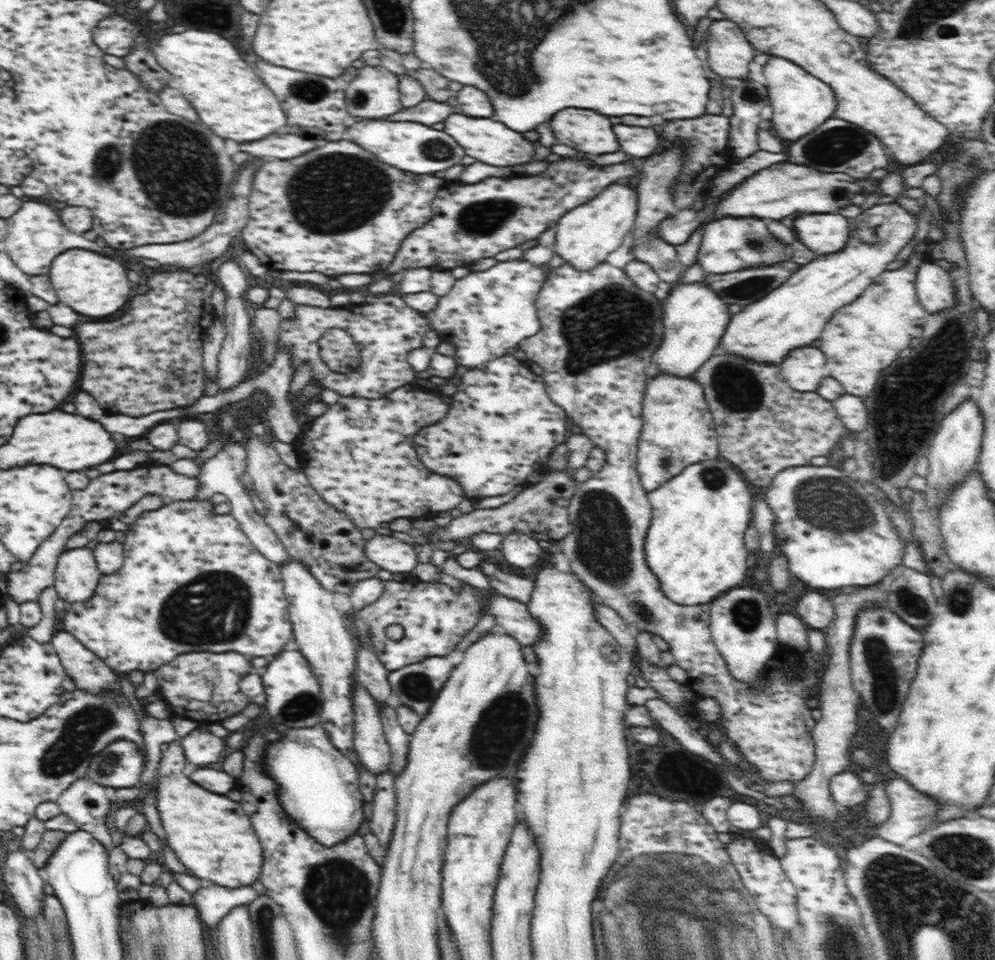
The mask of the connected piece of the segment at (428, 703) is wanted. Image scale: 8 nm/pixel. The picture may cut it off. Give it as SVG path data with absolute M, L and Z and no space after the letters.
M434 656L389 671L387 677L402 705L427 714L454 667L447 657Z

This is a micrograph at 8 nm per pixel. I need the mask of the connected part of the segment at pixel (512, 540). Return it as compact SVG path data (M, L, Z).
M522 531L503 535L500 549L504 558L514 566L526 568L540 563L541 548L538 546L538 539Z

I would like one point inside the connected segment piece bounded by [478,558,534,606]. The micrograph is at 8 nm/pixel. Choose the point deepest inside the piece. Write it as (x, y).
(520, 589)

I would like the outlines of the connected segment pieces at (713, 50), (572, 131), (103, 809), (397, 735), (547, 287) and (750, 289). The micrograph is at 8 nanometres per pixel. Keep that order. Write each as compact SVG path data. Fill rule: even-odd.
M718 20L708 32L708 58L712 70L722 78L748 80L748 64L755 56L755 48L730 20Z
M576 108L560 112L552 120L552 130L562 144L584 154L612 154L620 150L610 120L598 112L576 112Z
M86 775L68 786L58 797L57 804L79 830L92 834L111 851L117 844L107 828L113 805L104 790L104 786L92 782Z
M382 704L379 709L385 739L391 750L391 774L398 776L406 768L409 742L411 734L405 733L404 729L398 724L395 708L388 704Z
M600 262L586 272L575 270L567 263L546 272L546 280L535 302L542 332L522 340L520 350L530 362L542 369L542 380L552 404L560 407L572 420L572 424L581 428L581 434L587 436L605 454L604 468L592 472L591 477L581 482L575 490L568 505L571 531L555 543L559 551L568 558L573 576L588 588L594 598L598 598L598 602L616 611L634 633L649 632L660 636L670 646L670 652L676 658L675 665L686 670L690 678L698 678L687 680L686 685L696 695L710 696L716 700L722 710L722 730L760 778L764 778L766 783L798 783L812 772L816 762L812 738L816 720L806 706L812 688L818 684L816 674L806 672L800 664L794 664L790 668L790 674L776 674L778 670L774 670L770 664L770 672L766 666L766 672L760 676L758 684L736 679L709 635L711 604L681 605L668 599L660 589L658 577L647 564L642 544L650 528L652 507L637 474L636 456L642 424L641 403L646 392L648 374L653 369L652 354L660 348L664 336L664 325L661 322L663 302L654 293L640 290L622 269L607 262Z
M778 262L774 266L756 266L728 274L708 274L702 281L722 300L744 307L784 284L791 275L786 266L788 262Z

